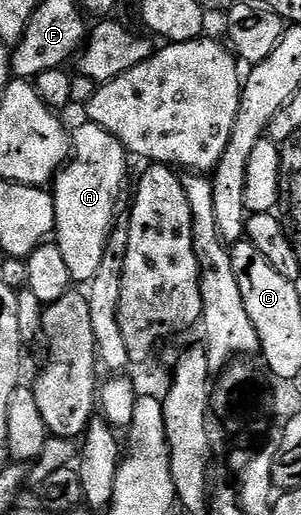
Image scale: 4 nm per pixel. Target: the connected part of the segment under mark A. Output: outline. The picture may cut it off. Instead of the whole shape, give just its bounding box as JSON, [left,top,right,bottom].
[53,121,129,284]

